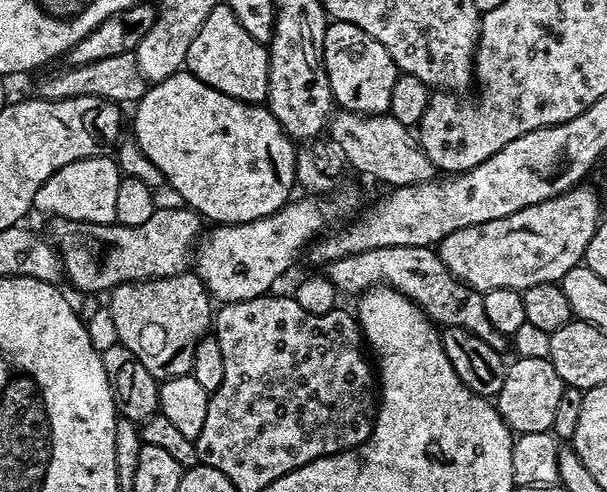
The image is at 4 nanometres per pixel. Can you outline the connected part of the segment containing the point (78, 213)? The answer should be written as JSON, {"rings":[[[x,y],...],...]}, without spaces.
{"rings":[[[104,157],[79,158],[58,168],[58,172],[54,172],[46,180],[46,184],[38,188],[32,201],[33,207],[52,218],[79,222],[116,222],[114,207],[122,171],[115,157]]]}

